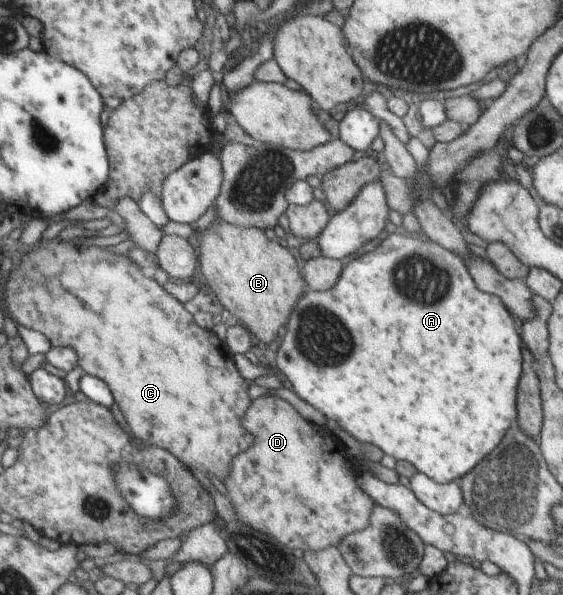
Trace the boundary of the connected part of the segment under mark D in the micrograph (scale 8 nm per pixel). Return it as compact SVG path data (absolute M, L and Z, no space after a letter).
M262 395L251 400L242 417L242 427L254 435L254 445L234 457L223 483L240 523L268 533L291 550L300 549L303 552L338 546L346 535L368 527L375 501L356 483L360 465L353 463L343 443L328 429L302 419L290 403L274 395Z

